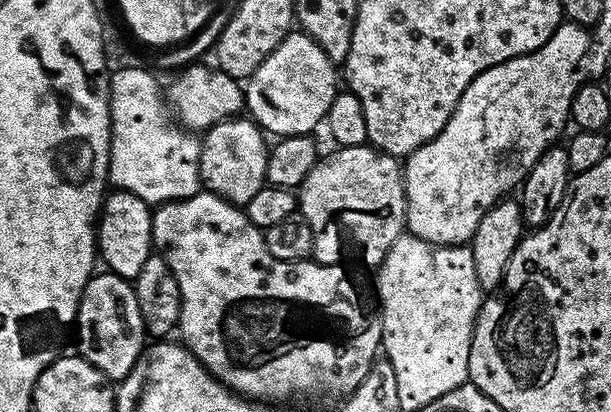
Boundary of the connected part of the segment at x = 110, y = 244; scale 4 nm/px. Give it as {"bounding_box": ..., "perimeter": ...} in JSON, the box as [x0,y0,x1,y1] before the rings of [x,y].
{"bounding_box":[98,190,154,282],"perimeter":[[[112,190],[105,195],[98,216],[98,256],[107,271],[129,282],[135,281],[138,270],[142,270],[142,262],[154,252],[152,214],[149,204],[134,194]]]}

